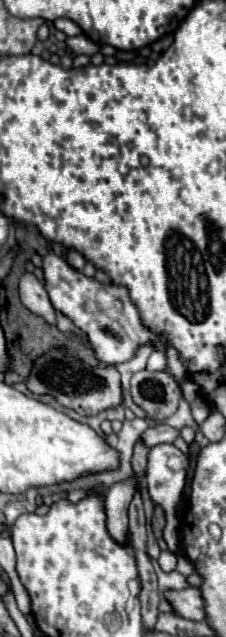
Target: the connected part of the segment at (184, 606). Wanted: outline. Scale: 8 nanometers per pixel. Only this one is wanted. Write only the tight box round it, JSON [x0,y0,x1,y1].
[163,587,207,621]

